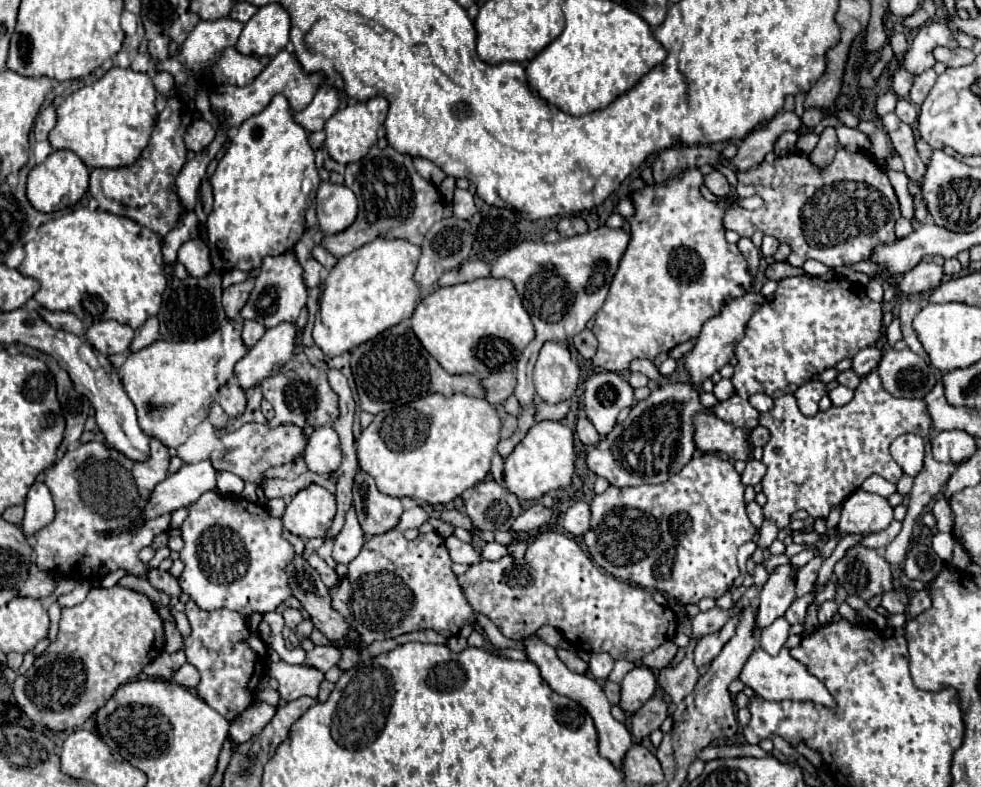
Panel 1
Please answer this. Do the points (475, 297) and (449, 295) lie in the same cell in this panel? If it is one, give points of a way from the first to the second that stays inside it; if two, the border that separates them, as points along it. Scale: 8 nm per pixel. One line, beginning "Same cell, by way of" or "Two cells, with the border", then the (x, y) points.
Same cell, by way of (462, 290)

